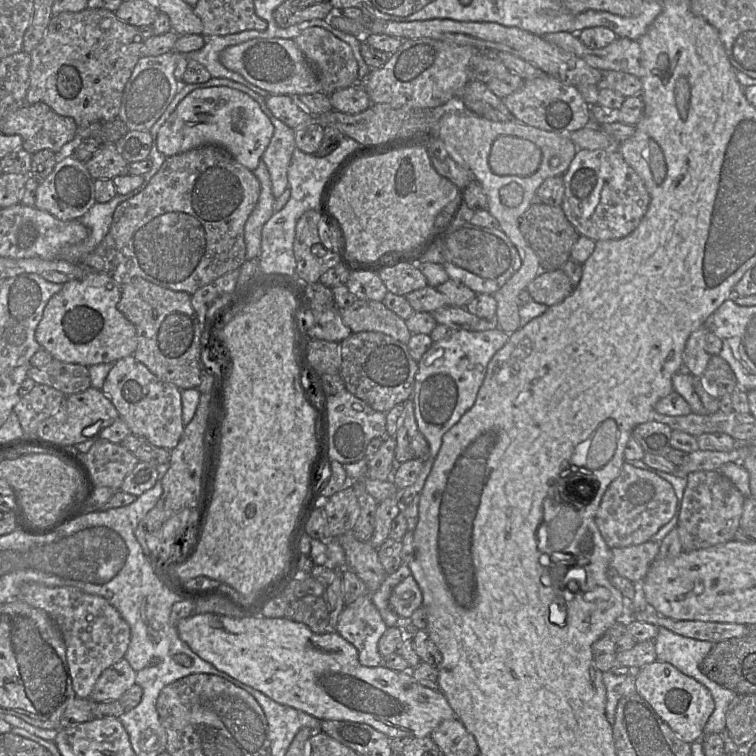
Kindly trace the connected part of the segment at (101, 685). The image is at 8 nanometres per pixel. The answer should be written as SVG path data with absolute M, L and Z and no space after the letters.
M122 658L100 674L89 700L93 703L118 700L135 684L135 678L136 672L127 660Z

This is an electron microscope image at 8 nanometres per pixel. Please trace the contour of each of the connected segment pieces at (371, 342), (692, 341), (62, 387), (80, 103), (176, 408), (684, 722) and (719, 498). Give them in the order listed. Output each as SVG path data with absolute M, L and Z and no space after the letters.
M352 332L340 342L340 355L342 364L339 373L345 382L346 389L374 410L387 413L395 405L404 403L412 397L418 362L410 355L407 344L382 332Z
M703 325L692 332L687 339L682 359L683 370L693 376L702 376L711 355L706 350L706 335L709 331L709 326Z
M53 360L43 366L31 366L26 376L37 384L55 388L65 395L83 392L91 387L88 367Z
M86 8L52 16L44 38L30 53L26 104L45 103L57 114L73 118L79 128L85 128L94 121L117 118L125 85L141 57L144 43L138 27L121 21L114 12L106 9Z
M127 356L113 363L101 391L109 397L131 434L169 451L177 446L184 430L178 387L159 380L134 356Z
M656 660L637 670L636 692L653 708L654 712L664 721L679 739L689 744L700 741L704 727L714 711L714 700L711 692L697 680L679 671L669 662Z
M697 471L685 476L687 485L678 520L683 552L709 548L734 540L746 497L719 471Z

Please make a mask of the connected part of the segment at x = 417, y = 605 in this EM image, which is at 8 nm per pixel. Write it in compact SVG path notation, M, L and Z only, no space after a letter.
M412 575L393 588L389 605L401 618L409 618L416 610L423 608L422 591Z

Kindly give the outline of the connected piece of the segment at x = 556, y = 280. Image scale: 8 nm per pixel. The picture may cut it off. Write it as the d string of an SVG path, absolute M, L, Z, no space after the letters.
M562 269L540 272L526 288L533 301L553 306L562 302L574 290Z

